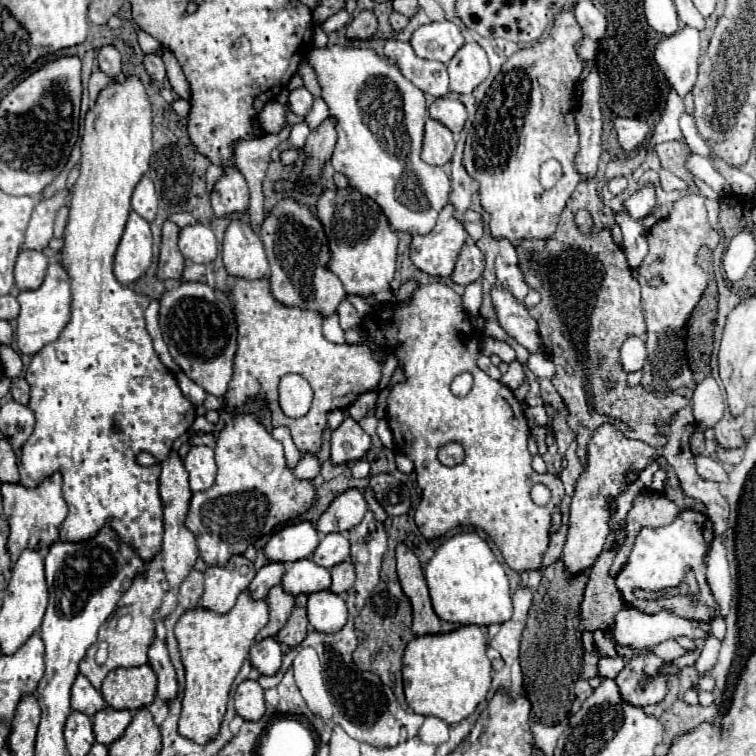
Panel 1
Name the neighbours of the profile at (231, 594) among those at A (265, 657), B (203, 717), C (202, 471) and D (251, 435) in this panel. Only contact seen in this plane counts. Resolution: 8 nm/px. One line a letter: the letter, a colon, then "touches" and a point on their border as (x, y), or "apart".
A: apart
B: touches (223, 613)
C: apart
D: touches (227, 562)

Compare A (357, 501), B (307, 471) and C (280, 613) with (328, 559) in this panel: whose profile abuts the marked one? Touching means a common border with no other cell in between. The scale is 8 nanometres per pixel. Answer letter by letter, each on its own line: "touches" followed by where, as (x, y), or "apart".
A: touches (334, 532)
B: apart
C: apart

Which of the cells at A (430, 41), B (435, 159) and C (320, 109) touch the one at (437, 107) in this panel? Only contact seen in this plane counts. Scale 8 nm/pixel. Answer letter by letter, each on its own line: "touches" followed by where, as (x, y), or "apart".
A: apart
B: touches (442, 124)
C: apart

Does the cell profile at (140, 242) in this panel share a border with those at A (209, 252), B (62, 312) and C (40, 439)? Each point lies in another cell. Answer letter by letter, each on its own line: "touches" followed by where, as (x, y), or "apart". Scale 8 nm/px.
A: apart
B: apart
C: touches (115, 254)

